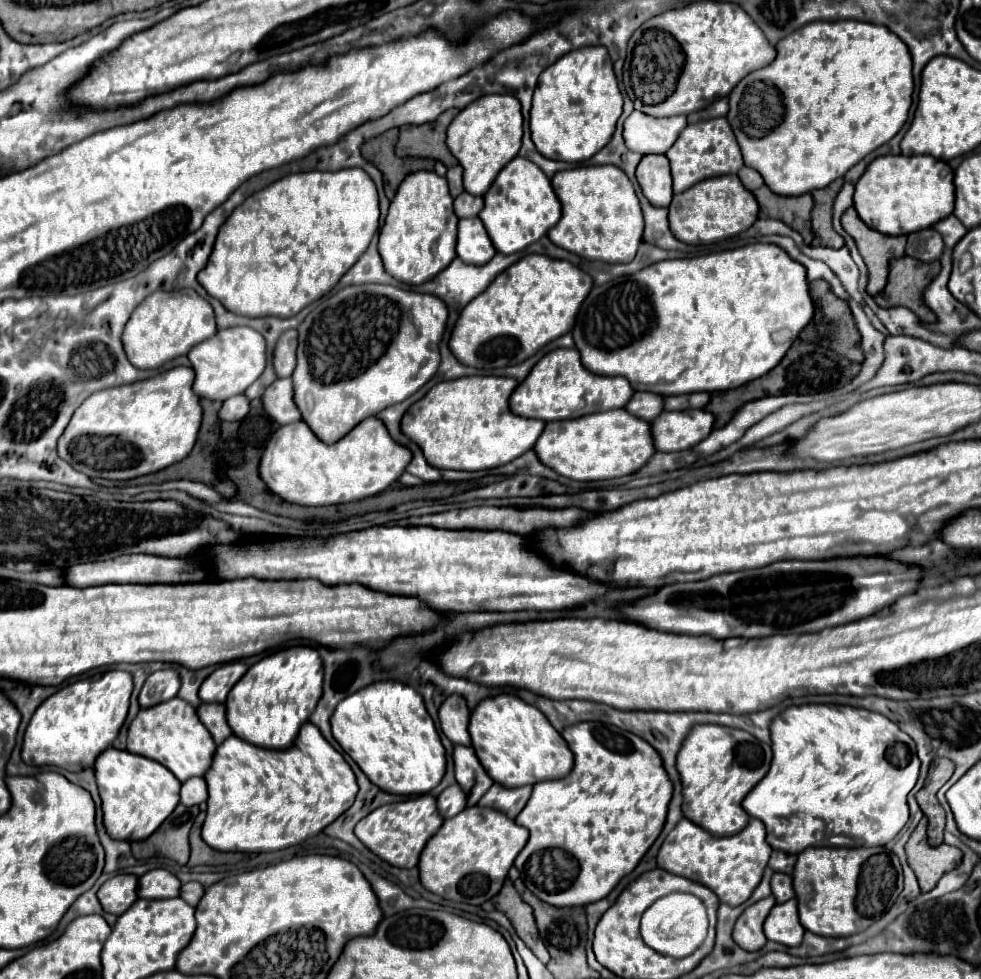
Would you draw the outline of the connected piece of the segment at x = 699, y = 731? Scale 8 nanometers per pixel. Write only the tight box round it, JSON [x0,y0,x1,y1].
[677,724,771,836]

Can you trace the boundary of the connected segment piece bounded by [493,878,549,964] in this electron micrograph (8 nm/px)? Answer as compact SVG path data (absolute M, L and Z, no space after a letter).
M507 878L501 892L493 898L493 906L501 912L505 912L505 916L511 920L517 936L525 942L525 946L543 962L549 962L549 952L545 948L545 944L541 942L539 934L537 934L537 926L535 926L535 918L533 918L533 910L531 906L527 906L527 902L523 902L519 898L519 892L515 890L513 882Z

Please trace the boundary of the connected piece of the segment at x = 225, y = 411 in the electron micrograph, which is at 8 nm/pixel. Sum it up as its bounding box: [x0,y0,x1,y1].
[219,394,249,420]

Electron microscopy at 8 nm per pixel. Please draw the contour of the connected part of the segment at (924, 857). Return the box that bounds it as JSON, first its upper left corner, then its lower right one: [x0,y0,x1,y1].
[905,822,963,892]

